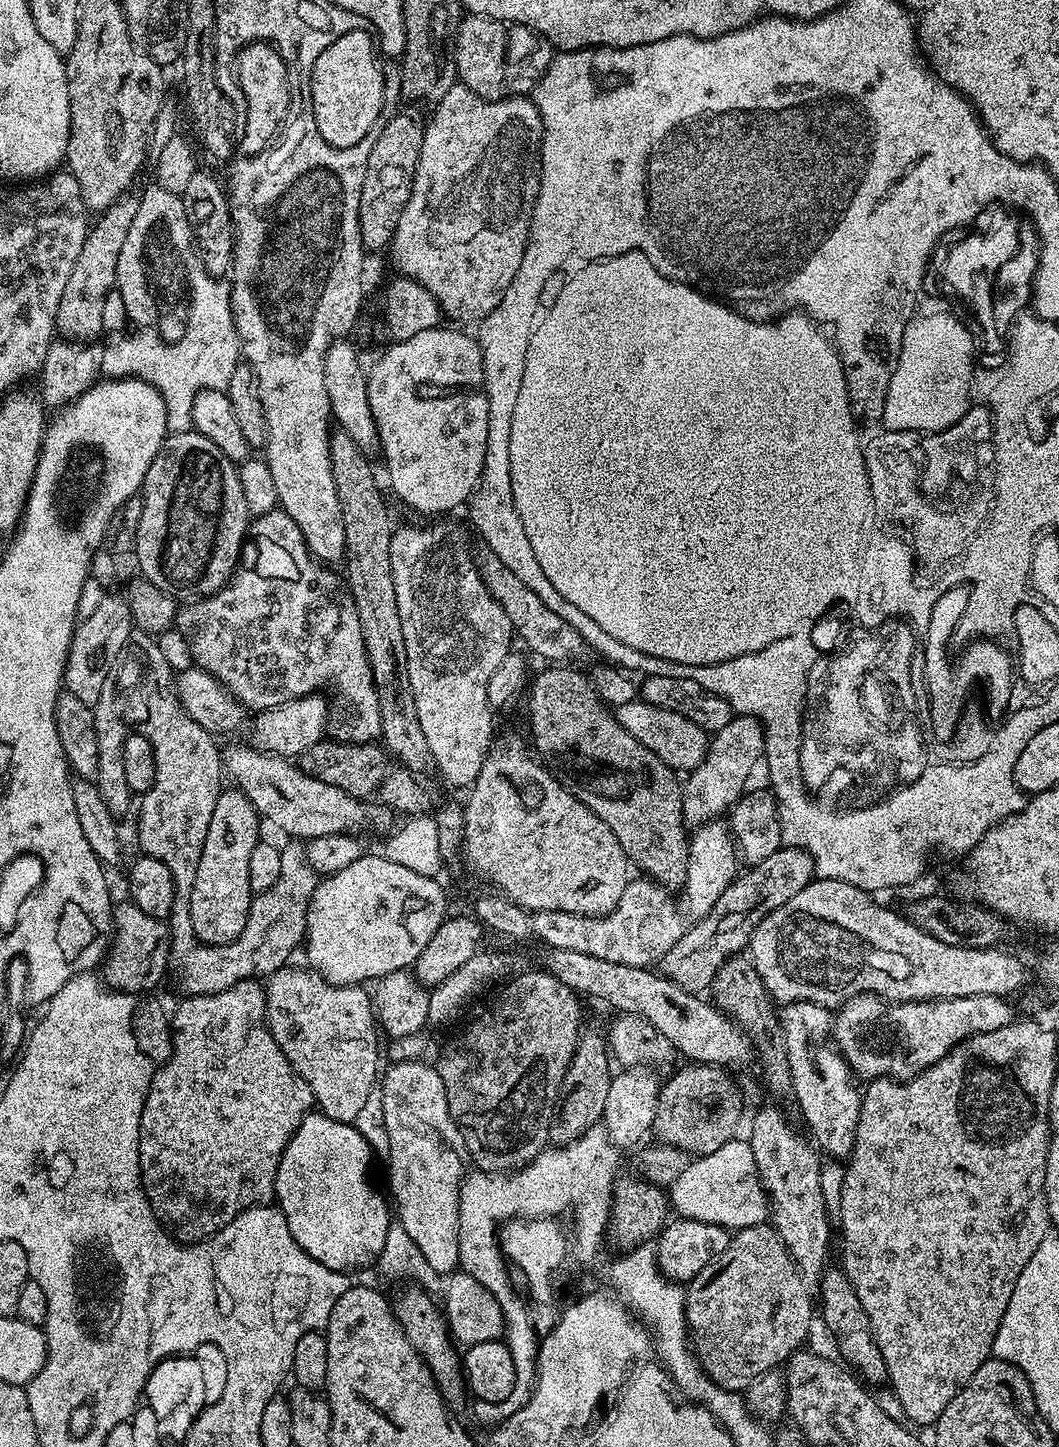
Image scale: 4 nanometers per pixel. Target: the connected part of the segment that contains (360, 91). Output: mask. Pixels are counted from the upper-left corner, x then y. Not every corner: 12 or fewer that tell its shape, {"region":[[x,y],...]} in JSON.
{"region":[[367,29],[342,34],[313,62],[314,96],[354,96],[376,126],[384,76]]}

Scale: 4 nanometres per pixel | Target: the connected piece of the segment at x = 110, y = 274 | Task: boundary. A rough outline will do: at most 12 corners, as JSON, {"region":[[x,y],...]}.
{"region":[[139,195],[99,213],[66,278],[56,326],[90,342],[103,331],[105,296]]}

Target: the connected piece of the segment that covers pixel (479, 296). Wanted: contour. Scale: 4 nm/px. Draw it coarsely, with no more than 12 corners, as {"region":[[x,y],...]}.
{"region":[[531,99],[431,109],[390,253],[484,320],[528,241]]}

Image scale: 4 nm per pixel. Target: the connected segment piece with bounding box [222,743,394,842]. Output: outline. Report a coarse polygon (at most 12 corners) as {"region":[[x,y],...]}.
{"region":[[247,743],[222,768],[265,821],[307,842],[393,827],[391,807]]}

